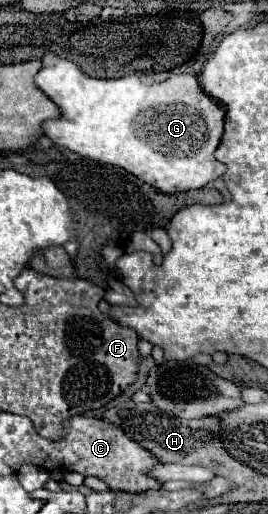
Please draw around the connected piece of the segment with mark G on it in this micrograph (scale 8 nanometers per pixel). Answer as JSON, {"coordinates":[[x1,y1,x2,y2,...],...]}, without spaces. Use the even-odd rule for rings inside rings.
{"coordinates":[[60,59,56,65,40,69,34,85,60,109,58,119,42,123,42,133,58,147,68,147,98,163,122,167,164,193,202,189,226,171,214,159,214,151,222,139,224,109,202,91,196,75,178,73,164,83,144,85,136,75,94,79,82,73,72,61],[176,95,188,105,156,105,172,103]]}

